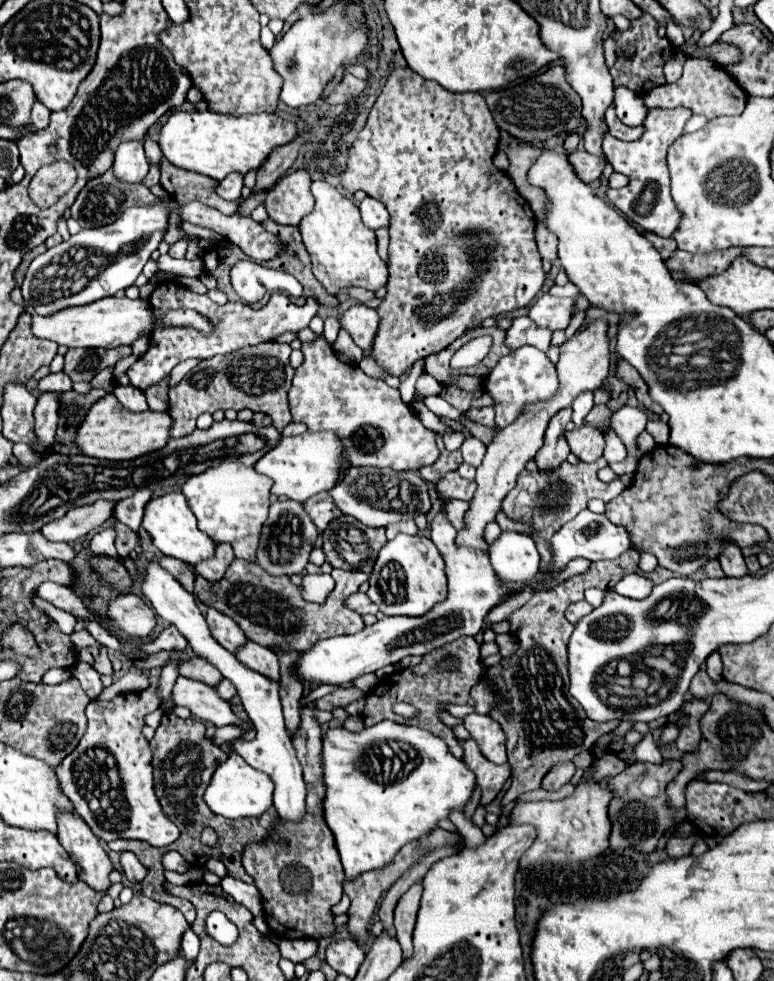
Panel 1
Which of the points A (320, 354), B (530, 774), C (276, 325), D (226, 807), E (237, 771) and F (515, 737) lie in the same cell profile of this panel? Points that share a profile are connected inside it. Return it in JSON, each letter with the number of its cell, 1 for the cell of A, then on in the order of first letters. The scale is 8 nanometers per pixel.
{"A":1,"B":2,"C":3,"D":4,"E":4,"F":2}

